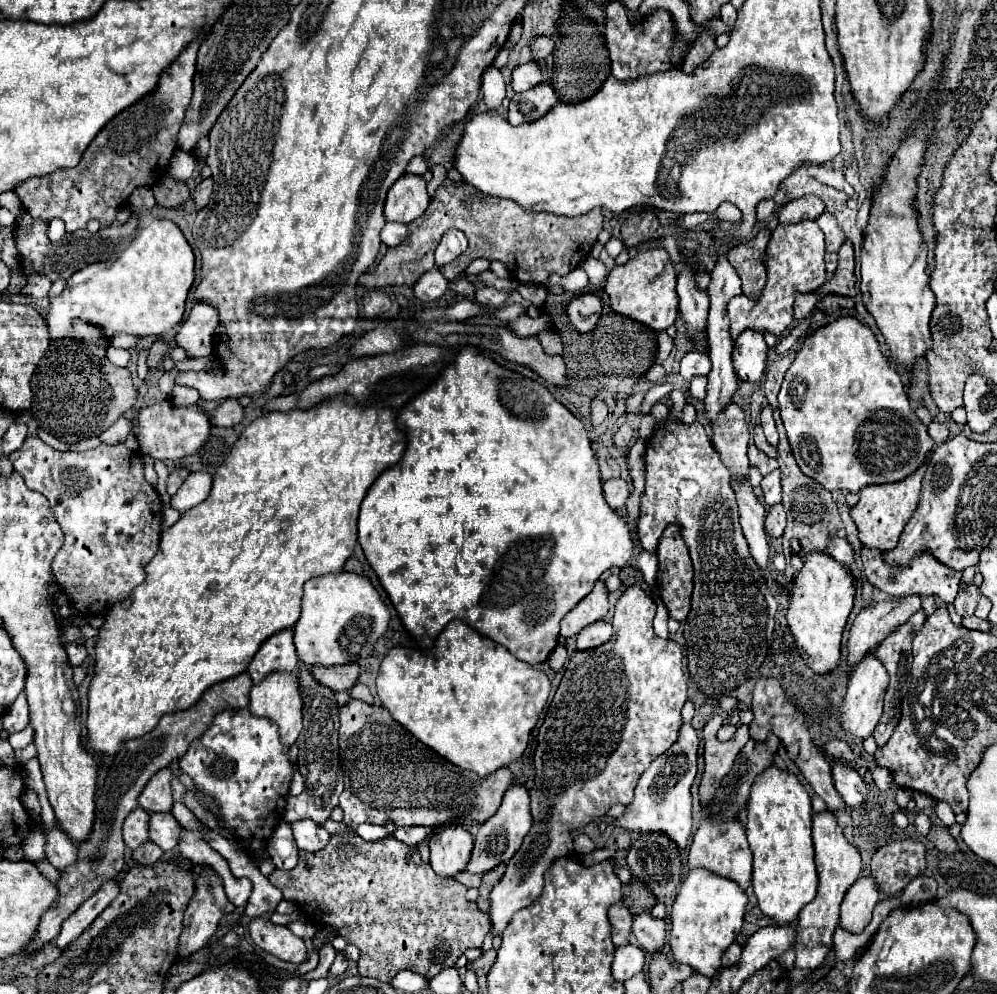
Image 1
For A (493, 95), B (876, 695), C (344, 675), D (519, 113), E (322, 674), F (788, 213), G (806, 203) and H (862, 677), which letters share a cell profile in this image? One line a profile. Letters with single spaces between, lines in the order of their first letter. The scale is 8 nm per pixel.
A
B H
C E
D
F G

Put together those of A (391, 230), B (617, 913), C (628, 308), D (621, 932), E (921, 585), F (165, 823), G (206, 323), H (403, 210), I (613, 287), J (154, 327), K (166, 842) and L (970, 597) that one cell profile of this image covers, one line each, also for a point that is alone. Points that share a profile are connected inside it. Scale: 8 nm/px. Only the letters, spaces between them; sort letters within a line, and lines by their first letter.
A
B D
C I
E
F K
G
H
J
L

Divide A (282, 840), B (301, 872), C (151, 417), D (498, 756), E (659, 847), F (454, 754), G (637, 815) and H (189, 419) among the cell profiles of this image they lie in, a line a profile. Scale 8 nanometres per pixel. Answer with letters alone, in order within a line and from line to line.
A
B
C H
D F
E
G

